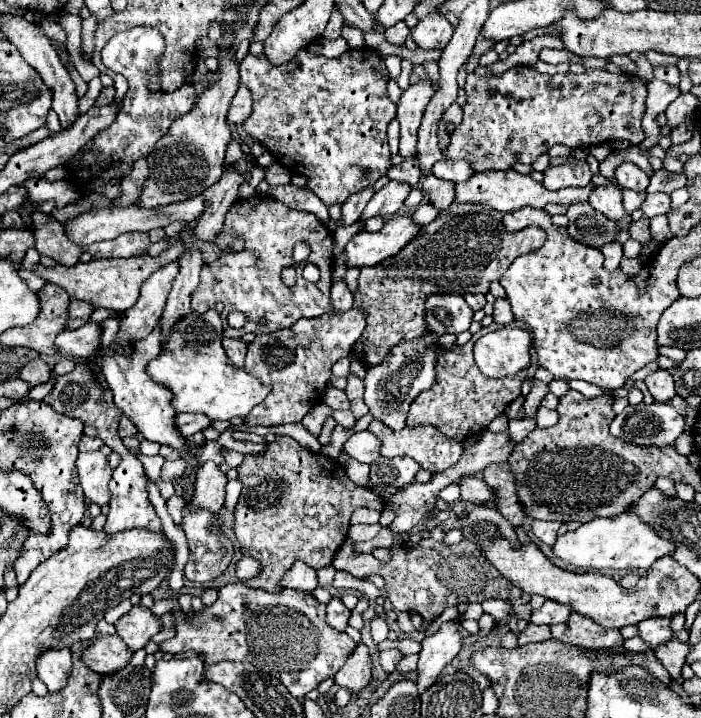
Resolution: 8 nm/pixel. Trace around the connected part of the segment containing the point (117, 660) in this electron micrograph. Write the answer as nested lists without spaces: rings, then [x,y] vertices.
[[[96,636],[90,640],[90,646],[84,650],[86,666],[90,666],[98,674],[116,674],[126,668],[132,652],[122,642],[122,638],[114,636]]]

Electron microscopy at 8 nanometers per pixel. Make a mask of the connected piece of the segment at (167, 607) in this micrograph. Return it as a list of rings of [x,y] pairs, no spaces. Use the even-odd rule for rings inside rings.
[[[168,599],[168,600],[159,600],[155,601],[152,607],[150,608],[154,614],[157,616],[162,616],[163,614],[169,612],[170,610],[181,610],[181,607],[177,599]]]

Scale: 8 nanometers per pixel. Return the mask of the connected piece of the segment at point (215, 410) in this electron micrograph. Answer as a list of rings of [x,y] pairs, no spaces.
[[[208,310],[204,316],[192,312],[178,322],[174,334],[164,344],[162,354],[148,364],[146,372],[150,378],[174,392],[172,406],[176,412],[200,412],[212,420],[232,420],[246,416],[268,396],[270,388],[262,386],[262,382],[244,368],[236,368],[220,342],[222,322],[218,310]]]

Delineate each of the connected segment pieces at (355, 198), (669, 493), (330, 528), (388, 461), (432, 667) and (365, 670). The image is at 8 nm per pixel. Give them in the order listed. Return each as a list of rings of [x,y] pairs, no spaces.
[[[368,186],[366,190],[360,190],[360,192],[356,192],[356,194],[352,194],[352,196],[346,200],[346,204],[342,206],[342,224],[348,226],[348,224],[356,222],[356,220],[360,218],[360,214],[362,214],[364,206],[368,204],[368,200],[370,200],[372,196],[374,196],[374,188],[372,188],[372,186]]]
[[[658,478],[658,482],[654,484],[666,498],[676,498],[676,490],[674,490],[674,482],[670,478]]]
[[[278,436],[258,456],[246,456],[238,466],[238,478],[244,484],[236,504],[234,532],[242,542],[242,552],[262,564],[262,574],[244,582],[250,588],[278,592],[282,574],[296,562],[304,560],[312,568],[332,564],[336,550],[348,536],[350,516],[356,508],[382,510],[384,500],[356,486],[338,460],[314,454],[302,448],[290,436]]]
[[[406,456],[396,458],[378,458],[370,464],[370,482],[376,486],[396,486],[406,488],[414,482],[416,472],[420,470],[418,462]]]
[[[444,622],[438,632],[434,636],[428,636],[422,642],[422,652],[418,654],[418,668],[416,668],[416,686],[418,692],[422,694],[424,690],[428,690],[438,674],[444,670],[446,664],[450,664],[454,660],[454,656],[460,652],[460,632],[458,632],[458,624],[456,622]]]
[[[358,644],[350,654],[346,664],[336,672],[336,684],[350,692],[350,698],[358,698],[360,692],[368,686],[372,678],[370,670],[370,652],[366,644]]]

